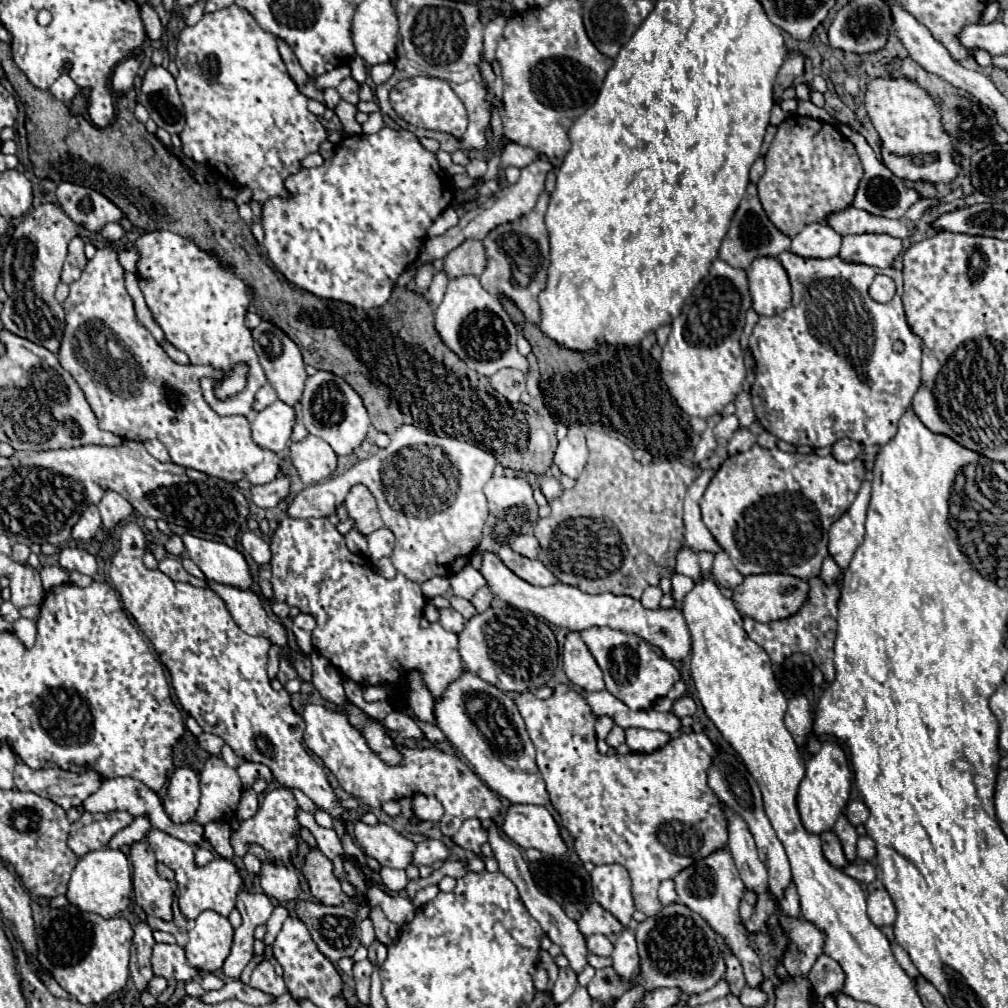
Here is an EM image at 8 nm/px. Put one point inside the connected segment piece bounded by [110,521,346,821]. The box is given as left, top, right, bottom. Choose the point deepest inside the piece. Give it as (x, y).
(218, 672)

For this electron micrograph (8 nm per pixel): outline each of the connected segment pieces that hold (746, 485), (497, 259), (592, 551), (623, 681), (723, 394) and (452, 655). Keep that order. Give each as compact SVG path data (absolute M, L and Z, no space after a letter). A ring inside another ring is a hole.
M756 443L748 451L724 459L702 495L702 521L742 575L788 573L806 581L820 575L822 559L828 555L828 531L852 505L864 473L866 469L860 459L840 463L832 455L784 453L778 447L764 449Z
M542 193L532 213L526 213L512 223L498 225L498 229L492 229L484 237L488 267L482 273L482 287L488 293L494 293L494 295L502 293L508 299L512 299L530 323L540 323L538 293L546 289L546 277L550 267L548 229L544 225L546 207L548 207L548 193Z
M588 431L586 433L586 443L588 443L588 451L590 451L590 457L588 457L588 463L582 471L582 475L576 479L576 485L570 489L570 491L564 491L562 497L550 501L550 517L546 519L540 519L536 525L534 525L534 537L540 541L540 555L538 559L566 585L574 585L578 589L582 589L584 593L616 593L616 595L630 595L630 597L640 597L642 591L650 585L658 585L658 581L662 577L672 577L674 575L674 565L676 565L676 553L682 549L682 503L684 503L684 495L686 495L686 489L688 485L694 481L694 477L698 477L698 469L694 467L688 467L680 461L660 461L660 463L648 463L648 465L642 465L640 461L636 461L632 457L632 449L622 443L620 439L614 439L606 433L600 433L600 431Z
M590 627L582 631L582 639L604 673L606 689L634 711L650 709L658 697L664 697L670 687L680 681L678 669L668 659L658 657L640 637L606 627Z
M716 259L710 273L688 297L682 313L672 321L672 331L662 347L660 375L684 413L708 419L710 415L720 413L742 391L746 367L740 335L744 329L744 313L750 305L744 269L730 267L726 261Z
M286 517L272 541L272 601L284 601L290 607L298 607L302 613L310 613L316 619L316 629L312 631L312 645L348 679L356 681L362 687L380 685L380 683L398 683L404 689L402 677L408 671L420 669L424 681L434 697L442 695L442 689L462 673L462 659L458 657L458 637L448 631L438 631L438 637L430 637L426 629L420 627L422 611L426 605L426 597L420 591L420 585L396 573L394 579L384 579L378 575L370 561L364 555L350 553L344 537L336 531L336 527L326 519L292 519ZM306 579L316 579L306 589Z

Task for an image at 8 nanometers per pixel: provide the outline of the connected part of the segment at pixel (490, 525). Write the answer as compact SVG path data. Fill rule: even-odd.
M504 475L492 477L486 485L486 499L490 503L490 515L484 525L484 539L478 545L474 559L470 559L474 569L480 569L484 553L498 553L500 547L510 545L510 541L514 541L514 537L528 533L532 529L532 525L538 521L538 505L532 497L532 487L522 477L504 477Z

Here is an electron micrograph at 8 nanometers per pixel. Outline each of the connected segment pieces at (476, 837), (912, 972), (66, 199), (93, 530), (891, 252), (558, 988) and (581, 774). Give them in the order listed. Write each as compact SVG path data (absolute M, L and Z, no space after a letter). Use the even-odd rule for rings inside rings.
M472 817L472 819L466 819L462 823L462 827L458 829L458 833L452 835L450 839L452 839L454 845L460 845L462 849L468 849L476 855L482 855L480 847L488 841L488 831L482 827L480 819Z
M894 943L894 945L892 945L892 951L894 951L894 957L896 957L898 965L900 965L900 967L902 967L902 969L904 969L912 979L914 979L914 977L918 975L918 969L916 969L916 967L914 967L914 963L910 961L910 955L908 955L908 953L898 945L898 943Z
M60 183L56 189L56 197L64 213L90 231L100 231L106 223L120 221L124 217L112 201L90 187Z
M90 505L86 509L86 513L82 513L82 517L78 519L78 523L72 529L72 537L76 541L92 541L96 537L96 533L100 531L102 521L100 521L100 513L96 505Z
M862 233L842 237L840 257L844 261L858 261L872 267L892 267L896 255L902 253L902 239L886 233Z
M564 967L560 969L558 973L558 979L552 987L552 1003L550 1005L558 1005L558 1003L564 1003L578 987L578 981L576 981L576 973L570 969L570 967Z
M558 683L554 687L554 693L550 699L538 699L534 697L530 691L522 691L514 697L514 703L526 723L526 731L536 747L536 763L538 763L538 769L540 773L544 775L544 781L546 781L546 789L550 793L550 801L554 805L554 809L560 813L562 817L562 825L568 829L568 833L574 837L574 847L576 847L576 853L578 857L582 859L583 863L591 862L595 866L602 864L620 863L628 869L630 873L630 879L632 879L632 897L634 897L634 907L642 913L646 913L648 917L654 917L662 911L662 903L658 901L658 885L660 881L664 879L674 879L676 873L680 873L684 867L692 865L694 863L694 857L692 853L698 851L698 859L702 857L708 857L712 851L720 849L720 847L726 847L726 841L728 841L728 833L726 833L726 821L724 821L724 815L720 811L720 799L714 795L714 791L710 789L708 785L708 769L702 769L702 767L710 767L712 761L714 761L714 755L716 755L716 747L714 743L704 735L704 733L680 733L676 735L674 739L670 739L668 745L664 745L662 749L658 751L652 751L652 753L628 753L628 755L602 755L597 749L597 737L596 731L594 731L594 723L596 723L596 715L592 711L592 707L588 705L588 701L574 689L570 689L568 685L564 683Z

